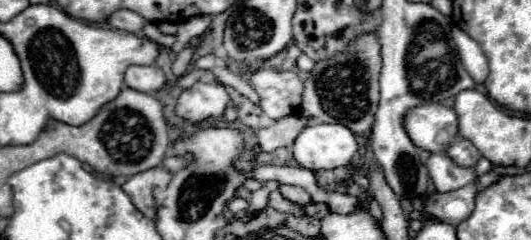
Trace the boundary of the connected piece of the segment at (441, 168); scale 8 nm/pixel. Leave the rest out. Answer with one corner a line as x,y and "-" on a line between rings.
430,155
426,161
426,169
438,193
454,191
466,185
480,185
480,175
476,169
456,167
446,155

